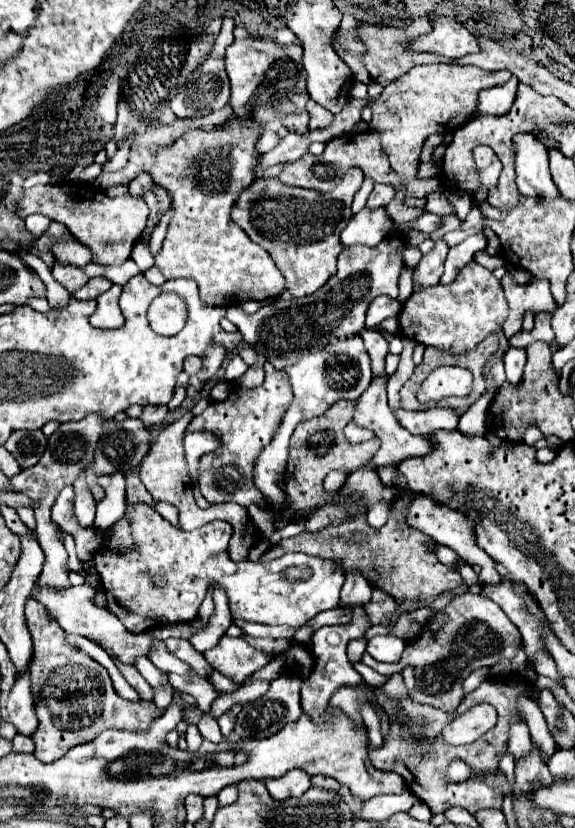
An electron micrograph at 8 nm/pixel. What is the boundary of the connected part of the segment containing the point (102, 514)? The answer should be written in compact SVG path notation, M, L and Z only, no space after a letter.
M114 474L110 488L106 488L104 500L96 504L96 518L94 524L100 524L100 528L110 528L126 510L124 502L124 474Z

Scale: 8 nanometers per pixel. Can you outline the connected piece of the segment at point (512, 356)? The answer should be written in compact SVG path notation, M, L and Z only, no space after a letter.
M510 348L504 356L506 376L510 382L518 382L522 378L522 370L526 364L526 350L524 348Z

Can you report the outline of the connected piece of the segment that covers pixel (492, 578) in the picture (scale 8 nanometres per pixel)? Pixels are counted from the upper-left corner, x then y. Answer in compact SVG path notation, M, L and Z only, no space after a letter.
M414 492L414 498L410 498L412 502L408 504L410 510L408 510L408 514L406 514L406 524L412 526L412 528L416 528L416 530L420 528L420 530L422 530L426 536L430 536L432 540L450 546L460 558L466 558L468 564L478 564L478 566L482 568L482 572L480 572L480 582L482 582L482 584L500 582L500 574L496 572L492 558L490 558L482 548L476 546L476 540L472 540L472 538L474 538L472 520L466 520L466 516L462 516L460 512L450 512L446 506L434 506L434 502L432 502L430 498L428 498L428 500L424 500L424 498L426 498L424 494L416 494L416 492Z

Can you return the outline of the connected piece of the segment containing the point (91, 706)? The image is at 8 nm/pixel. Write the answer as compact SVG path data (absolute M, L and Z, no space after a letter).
M30 598L26 602L26 622L34 640L34 662L32 662L32 692L36 696L36 714L38 714L38 730L32 734L32 740L36 744L34 756L40 762L54 762L58 758L62 758L70 748L84 744L92 738L96 738L100 732L108 730L108 728L118 728L118 730L148 730L150 722L154 718L160 718L164 714L164 710L156 708L156 704L152 702L138 702L132 704L124 698L120 698L112 686L112 680L108 676L108 670L104 666L100 666L98 662L94 662L90 656L86 656L82 650L78 650L76 646L66 642L66 632L58 626L58 622L54 622L54 618L50 618L50 614L46 614L46 610L42 610L40 602L34 602L34 598Z

